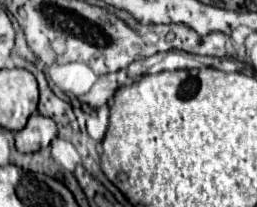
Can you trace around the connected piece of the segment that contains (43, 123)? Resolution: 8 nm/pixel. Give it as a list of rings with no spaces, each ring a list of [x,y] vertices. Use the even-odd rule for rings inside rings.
[[[34,113],[26,127],[16,133],[16,149],[20,153],[34,153],[42,147],[48,147],[56,137],[56,123],[50,117]]]

